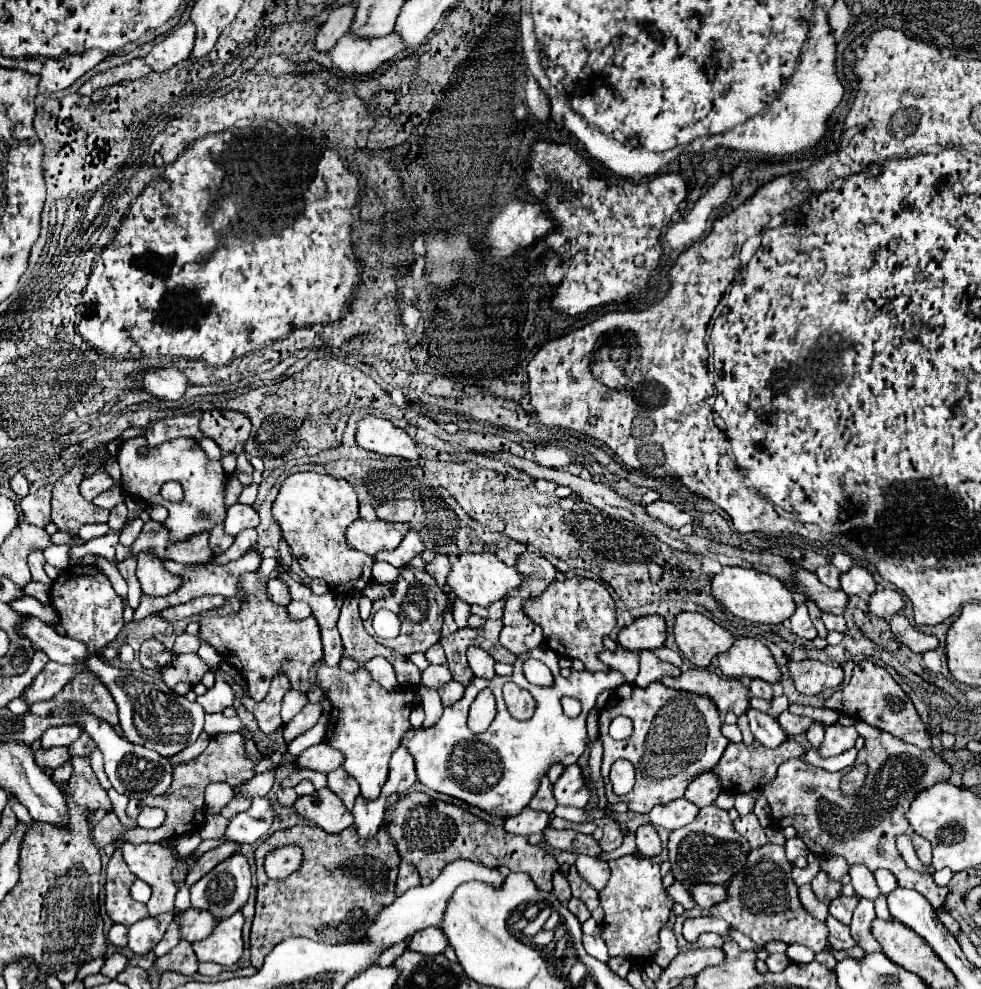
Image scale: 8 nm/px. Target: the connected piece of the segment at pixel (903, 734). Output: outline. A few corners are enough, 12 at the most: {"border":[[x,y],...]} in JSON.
{"border":[[869,659],[825,707],[931,747],[911,699]]}

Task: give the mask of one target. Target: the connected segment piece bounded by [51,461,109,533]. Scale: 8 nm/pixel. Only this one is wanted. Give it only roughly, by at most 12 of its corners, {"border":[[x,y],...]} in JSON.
{"border":[[83,461],[53,485],[51,521],[77,533],[109,511],[81,497]]}

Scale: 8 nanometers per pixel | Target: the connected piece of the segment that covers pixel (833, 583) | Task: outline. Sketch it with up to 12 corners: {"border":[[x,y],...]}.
{"border":[[833,565],[815,571],[823,585],[839,589],[839,571]]}

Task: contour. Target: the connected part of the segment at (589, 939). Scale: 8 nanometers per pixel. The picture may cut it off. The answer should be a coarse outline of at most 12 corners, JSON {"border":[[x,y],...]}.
{"border":[[583,935],[583,947],[599,961],[607,961],[601,937]]}

